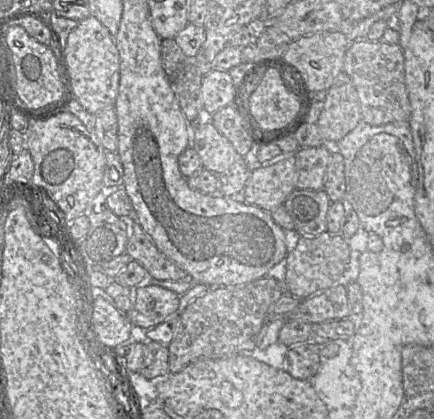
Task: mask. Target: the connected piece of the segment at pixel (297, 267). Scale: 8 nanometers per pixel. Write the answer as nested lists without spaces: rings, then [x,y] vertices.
[[[325,231],[315,236],[300,236],[296,247],[288,253],[285,259],[285,282],[288,294],[306,299],[332,285],[340,284],[349,256],[348,241],[341,234],[331,234]]]

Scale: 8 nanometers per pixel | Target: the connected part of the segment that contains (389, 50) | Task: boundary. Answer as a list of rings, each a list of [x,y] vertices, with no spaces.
[[[368,39],[352,42],[346,52],[343,70],[357,90],[363,121],[373,126],[409,123],[411,104],[405,83],[405,58],[399,44]]]

